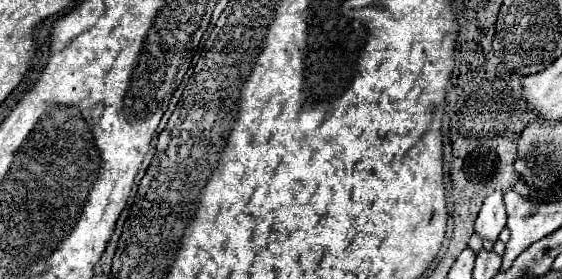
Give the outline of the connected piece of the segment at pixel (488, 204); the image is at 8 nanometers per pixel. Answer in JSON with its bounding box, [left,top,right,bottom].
[475,191,505,241]

